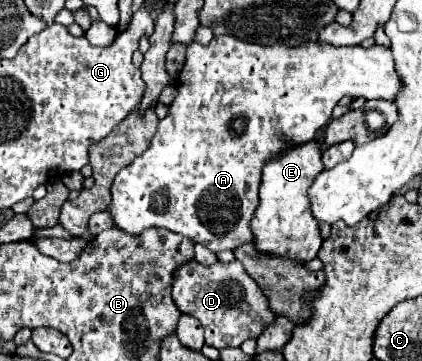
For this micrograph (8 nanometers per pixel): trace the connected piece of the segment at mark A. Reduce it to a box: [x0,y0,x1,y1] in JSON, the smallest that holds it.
[108,36,400,252]

